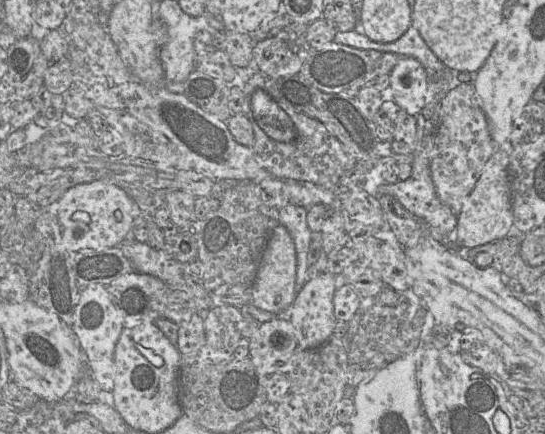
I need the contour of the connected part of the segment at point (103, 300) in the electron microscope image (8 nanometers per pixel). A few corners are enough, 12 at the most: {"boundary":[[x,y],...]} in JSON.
{"boundary":[[104,285],[81,288],[72,331],[102,391],[124,321]]}

